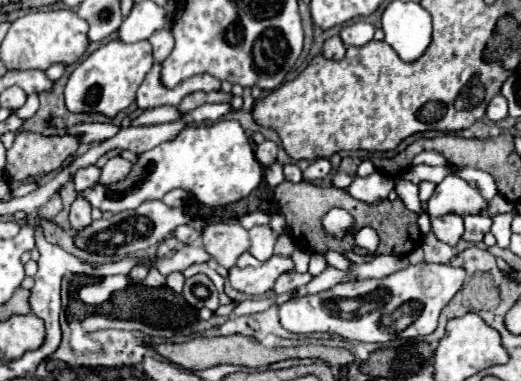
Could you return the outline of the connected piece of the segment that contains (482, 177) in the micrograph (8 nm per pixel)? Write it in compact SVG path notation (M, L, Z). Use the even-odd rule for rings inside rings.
M456 166L454 174L462 180L470 182L474 188L478 188L486 200L492 200L496 196L494 178L488 172L482 172L482 170L476 170L476 168L470 168L470 166Z

